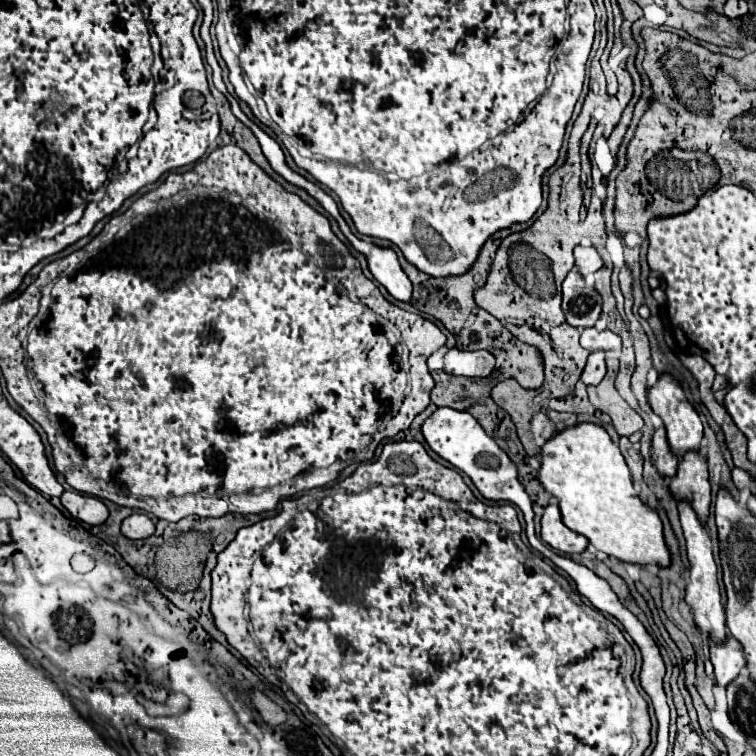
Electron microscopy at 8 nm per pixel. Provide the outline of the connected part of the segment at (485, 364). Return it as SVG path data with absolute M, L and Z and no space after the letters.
M452 347L444 355L444 371L462 377L488 377L494 369L494 355L490 351L468 351Z

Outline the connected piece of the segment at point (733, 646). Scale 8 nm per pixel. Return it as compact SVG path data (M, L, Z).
M728 635L728 641L724 645L714 645L714 643L708 645L710 645L710 661L714 665L716 685L726 687L740 675L740 671L746 665L742 655L742 645L732 635Z

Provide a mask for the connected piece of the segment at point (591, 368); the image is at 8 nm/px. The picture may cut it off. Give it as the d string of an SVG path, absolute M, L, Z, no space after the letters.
M594 351L590 353L588 357L588 363L584 367L584 373L582 373L582 381L584 385L594 385L594 383L600 383L606 375L606 363L604 363L604 353L602 351Z

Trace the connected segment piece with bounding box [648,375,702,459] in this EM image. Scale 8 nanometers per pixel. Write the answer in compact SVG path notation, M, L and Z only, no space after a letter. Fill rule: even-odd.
M662 375L662 377L656 381L656 385L648 389L648 403L650 403L652 411L654 411L656 415L660 415L660 419L664 421L670 451L672 451L678 459L680 459L682 455L690 453L690 451L698 451L698 449L700 449L700 441L702 441L702 421L700 421L696 409L692 407L692 403L686 399L682 387L680 387L670 375Z

